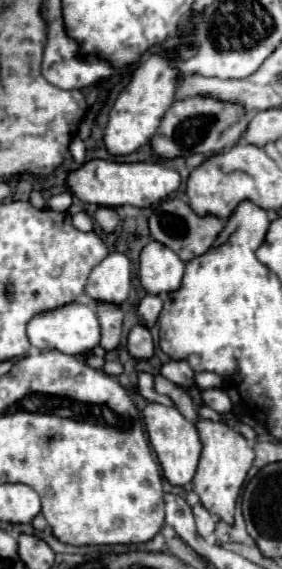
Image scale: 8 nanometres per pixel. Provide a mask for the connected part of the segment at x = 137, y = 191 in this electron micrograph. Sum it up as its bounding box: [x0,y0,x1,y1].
[67,159,181,207]

